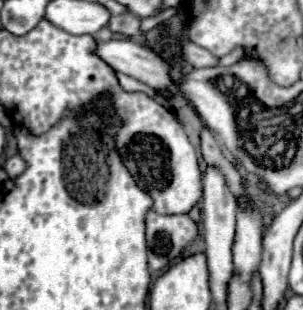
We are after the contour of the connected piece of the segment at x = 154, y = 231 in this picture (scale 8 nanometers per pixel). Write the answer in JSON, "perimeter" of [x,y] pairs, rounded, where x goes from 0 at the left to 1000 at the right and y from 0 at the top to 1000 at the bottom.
{"perimeter":[[[508,677],[482,690],[488,858],[502,871],[548,865],[653,768],[653,723],[620,690],[535,697]]]}

